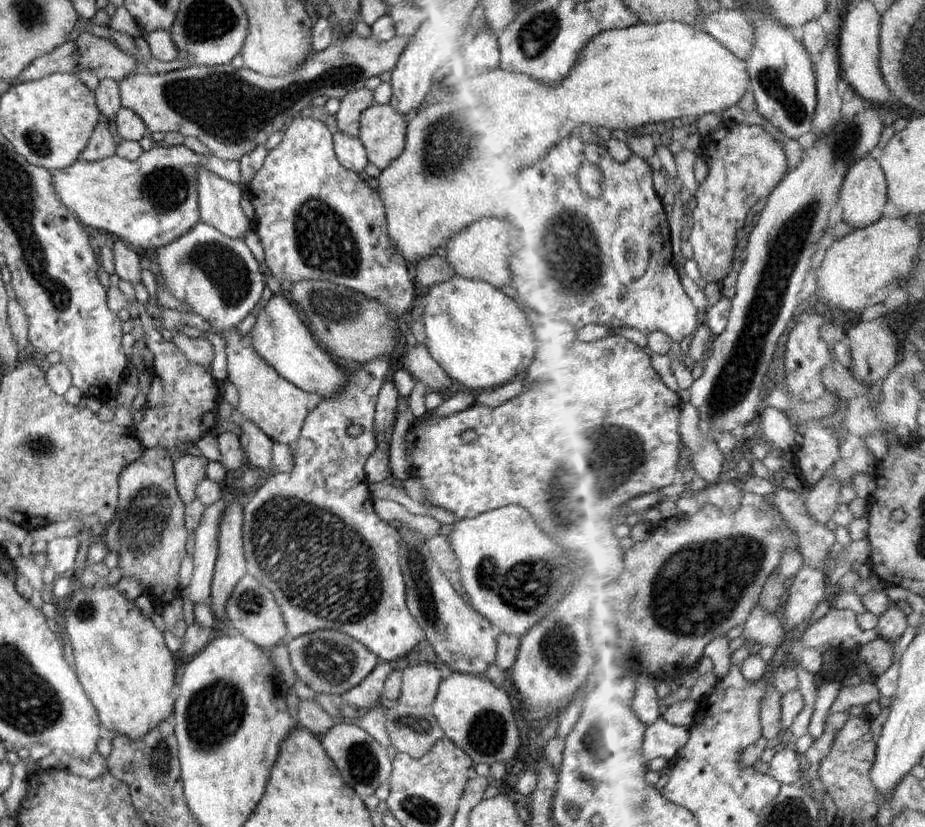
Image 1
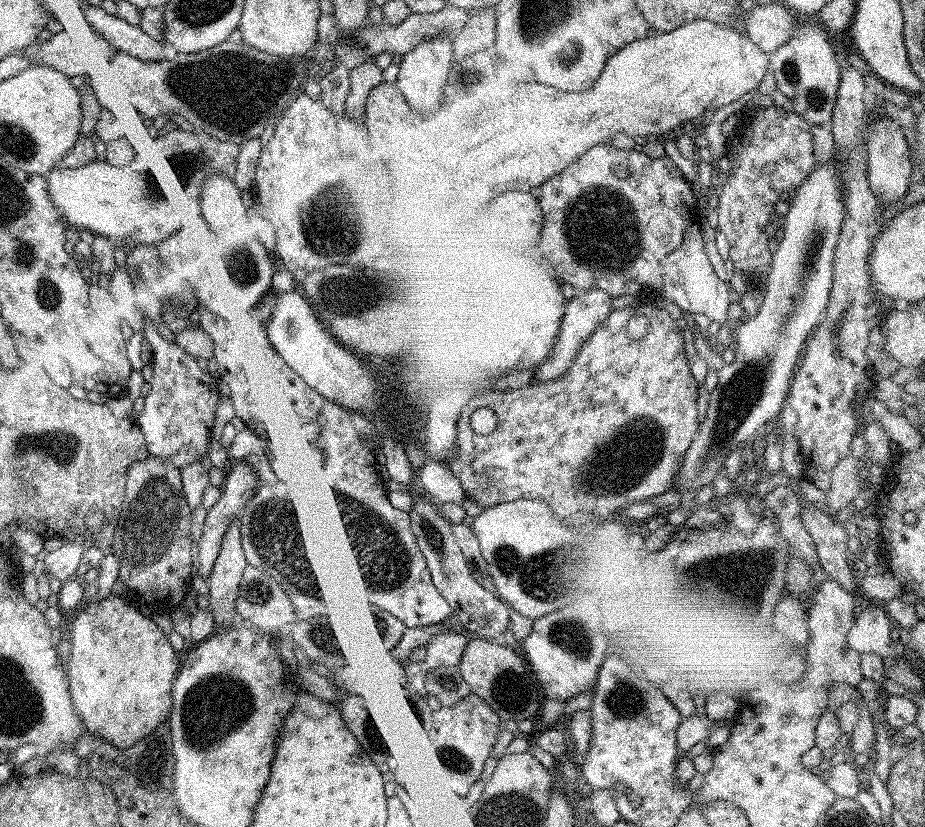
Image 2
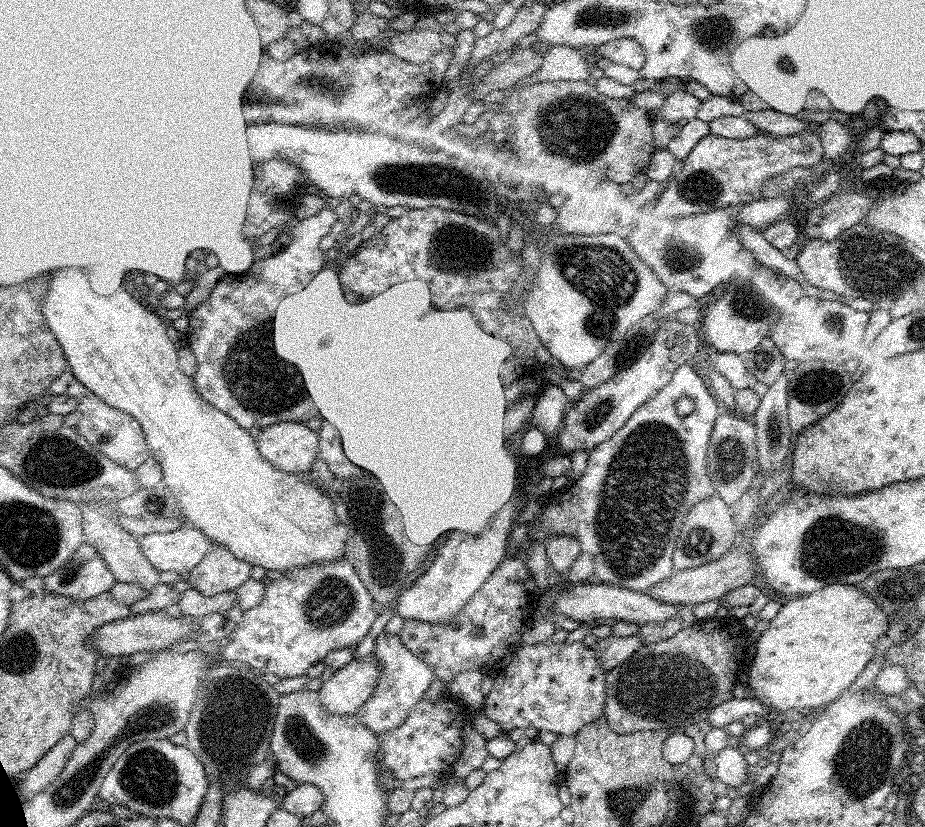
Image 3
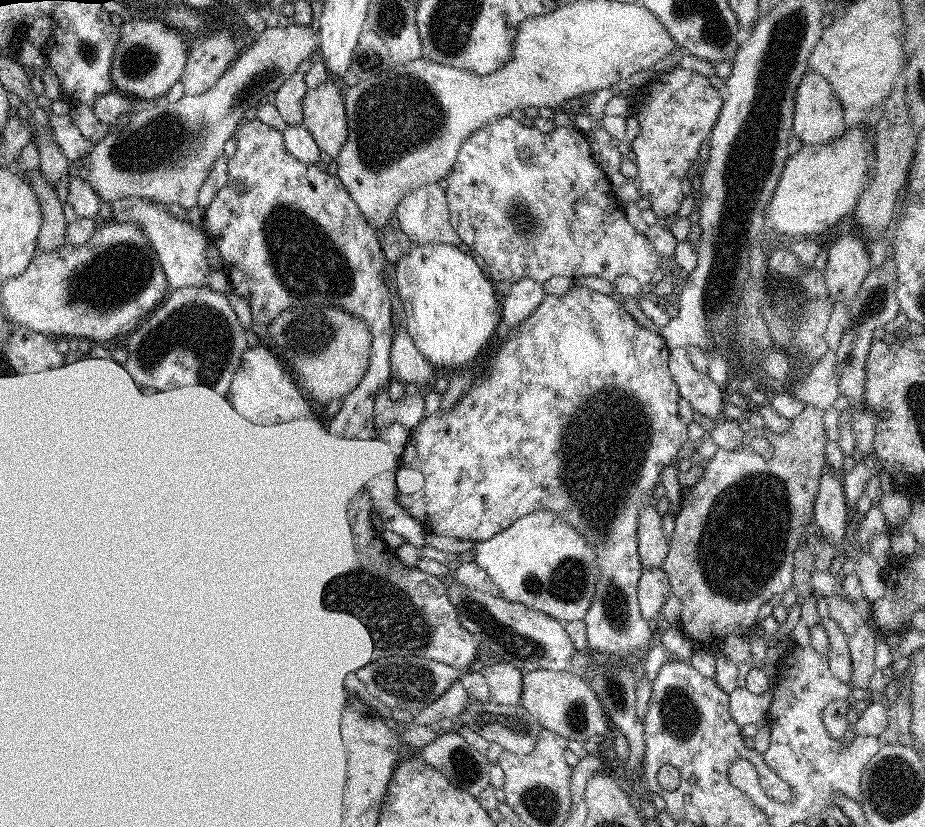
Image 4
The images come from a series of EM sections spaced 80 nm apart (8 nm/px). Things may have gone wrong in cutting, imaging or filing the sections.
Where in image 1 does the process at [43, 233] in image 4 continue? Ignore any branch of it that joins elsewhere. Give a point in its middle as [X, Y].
[101, 146]

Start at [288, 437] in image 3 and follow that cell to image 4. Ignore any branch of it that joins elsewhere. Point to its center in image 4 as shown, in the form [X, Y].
[426, 218]

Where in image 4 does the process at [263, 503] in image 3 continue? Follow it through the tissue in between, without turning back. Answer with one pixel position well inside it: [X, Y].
[403, 130]

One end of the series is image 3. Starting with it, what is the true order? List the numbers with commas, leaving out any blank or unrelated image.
3, 2, 1, 4

